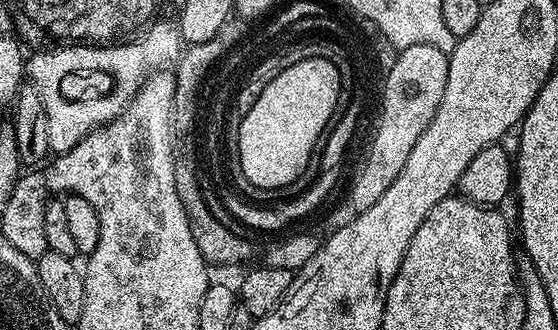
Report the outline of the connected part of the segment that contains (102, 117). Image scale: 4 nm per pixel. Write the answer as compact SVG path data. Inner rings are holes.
M72 43L67 47L60 47L64 49L49 48L47 51L36 51L27 58L26 73L30 78L31 84L38 87L38 91L42 95L42 103L46 103L46 119L48 120L48 147L53 154L59 155L70 151L73 147L81 141L86 134L91 133L100 125L105 125L108 121L113 121L119 113L122 113L136 98L136 94L132 89L119 89L108 99L104 99L102 107L96 107L96 117L88 115L88 109L76 111L76 113L66 113L64 107L64 95L58 89L58 81L62 75L74 73L78 69L108 69L104 73L104 77L108 77L108 81L112 83L112 87L117 89L118 80L116 80L116 65L112 65L112 43L105 44L101 47L96 43Z

